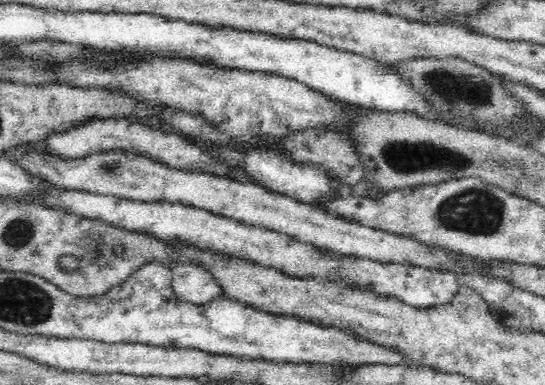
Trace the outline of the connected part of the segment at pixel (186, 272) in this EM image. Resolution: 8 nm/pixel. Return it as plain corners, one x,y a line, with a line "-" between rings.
194,263
169,265
173,274
173,292
187,303
205,304
223,295
222,290
202,267

